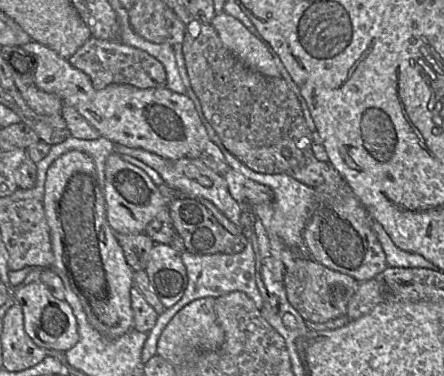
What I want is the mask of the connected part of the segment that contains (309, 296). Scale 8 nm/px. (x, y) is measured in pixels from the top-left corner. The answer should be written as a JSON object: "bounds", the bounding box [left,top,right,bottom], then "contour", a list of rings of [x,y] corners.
{"bounds":[284,256,358,323],"contour":[[[296,256],[285,268],[284,284],[289,303],[306,322],[323,323],[346,315],[347,306],[358,288],[351,276],[332,270],[309,256]]]}

